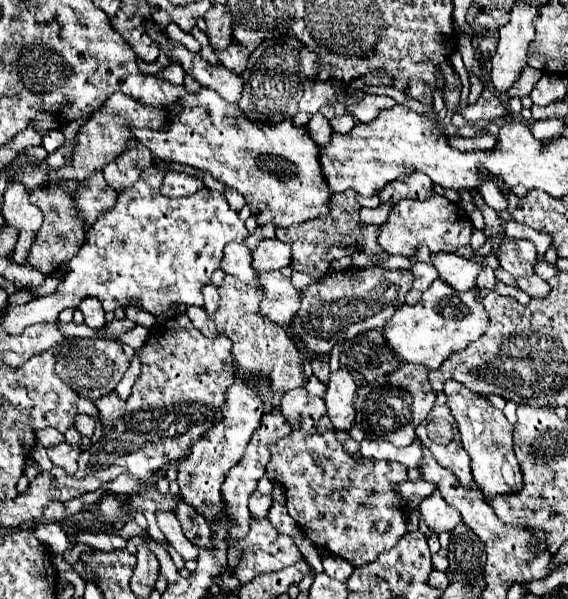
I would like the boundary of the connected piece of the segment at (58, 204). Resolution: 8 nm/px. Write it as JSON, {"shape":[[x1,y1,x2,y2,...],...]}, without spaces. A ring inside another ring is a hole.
{"shape":[[58,188,58,190,34,190,32,192,32,202,36,206,42,208,44,212,44,228,46,228,46,234,50,232,50,242,46,244,46,240,40,238,40,230,36,234,36,240,34,240,34,246,32,246,32,254,30,254,30,264,40,270,42,274,52,274,62,262,70,260,72,256,76,256,76,252,82,248,84,244,84,238,86,238,86,230,84,230,84,224,82,220,78,220,78,214,76,214,76,206,74,206,74,198,70,194,66,194,66,190]]}

